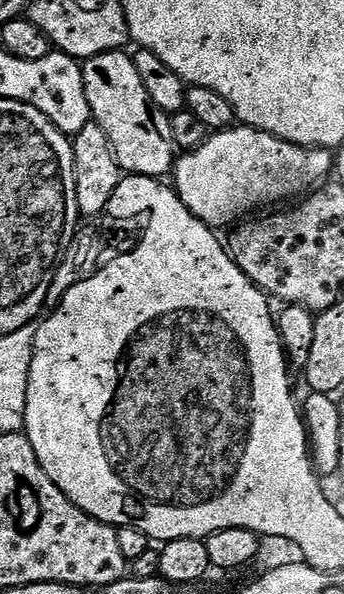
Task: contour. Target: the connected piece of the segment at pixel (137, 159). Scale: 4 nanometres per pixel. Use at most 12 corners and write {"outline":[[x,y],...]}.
{"outline":[[125,51],[82,64],[93,123],[123,173],[166,178],[170,116]]}

